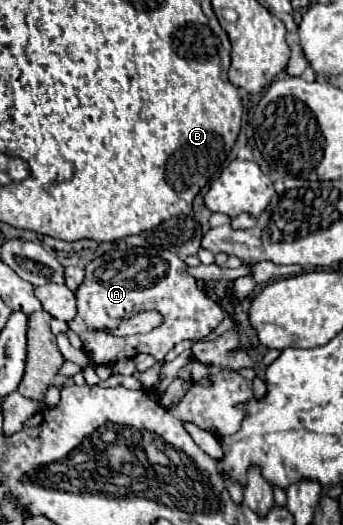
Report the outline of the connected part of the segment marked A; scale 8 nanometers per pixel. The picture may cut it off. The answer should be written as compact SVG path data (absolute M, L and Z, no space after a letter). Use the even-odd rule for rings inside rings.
M132 247L126 251L110 251L102 257L96 257L92 263L86 265L86 277L82 285L76 289L76 305L78 313L76 317L68 323L68 327L80 337L82 341L82 351L86 357L96 363L96 365L114 365L122 359L132 359L138 353L148 353L156 361L162 361L168 351L174 349L174 345L182 341L198 341L202 337L208 337L224 319L224 311L216 301L212 301L198 285L196 279L188 273L186 263L172 251L158 251L154 247ZM142 311L158 311L164 321L158 325L154 331L144 333L144 335L132 335L132 337L112 337L104 333L108 323L120 323L122 319L128 319L136 313ZM88 329L96 329L96 333L90 333Z

